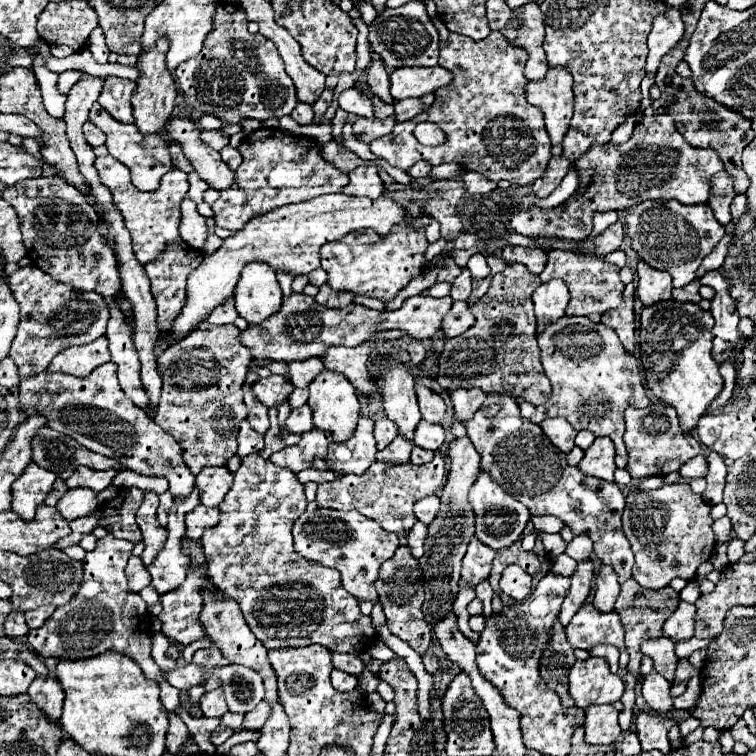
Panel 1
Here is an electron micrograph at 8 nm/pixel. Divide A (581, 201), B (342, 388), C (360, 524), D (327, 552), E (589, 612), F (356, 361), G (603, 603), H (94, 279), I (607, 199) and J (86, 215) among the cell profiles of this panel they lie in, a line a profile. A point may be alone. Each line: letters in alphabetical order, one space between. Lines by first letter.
A I
B
C D
E
F
G
H J

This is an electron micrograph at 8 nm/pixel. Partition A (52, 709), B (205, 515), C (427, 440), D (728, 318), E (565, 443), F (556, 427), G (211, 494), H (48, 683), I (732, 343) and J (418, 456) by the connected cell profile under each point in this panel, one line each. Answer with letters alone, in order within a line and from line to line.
A H
B
C
D I
E F
G
J

